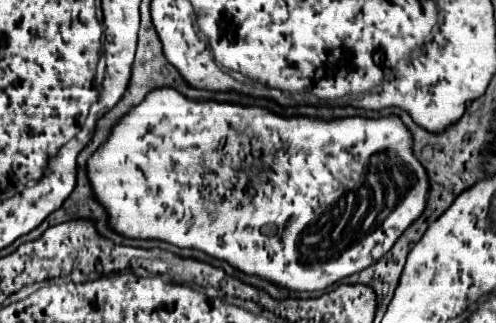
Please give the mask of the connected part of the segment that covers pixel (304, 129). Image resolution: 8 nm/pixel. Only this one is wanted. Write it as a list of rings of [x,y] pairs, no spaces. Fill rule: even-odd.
[[[172,86],[154,88],[146,94],[146,98],[138,106],[132,106],[110,128],[106,142],[102,142],[98,150],[88,158],[86,172],[88,172],[94,198],[106,210],[108,228],[114,230],[116,234],[124,238],[132,238],[132,240],[162,240],[178,248],[202,250],[208,256],[226,260],[232,268],[248,276],[258,276],[278,288],[296,290],[296,292],[326,290],[332,284],[338,284],[340,280],[352,274],[358,274],[366,270],[368,266],[376,264],[386,252],[390,252],[390,248],[404,234],[404,230],[422,216],[426,208],[426,198],[430,192],[428,172],[420,164],[420,160],[414,156],[414,150],[412,150],[412,132],[406,128],[406,124],[396,114],[382,116],[382,118],[346,116],[346,118],[334,118],[334,120],[322,120],[314,116],[280,116],[272,112],[270,108],[256,106],[256,104],[242,106],[242,104],[232,104],[232,102],[186,98]],[[261,155],[264,157],[264,165],[258,158]],[[248,184],[258,192],[256,194],[258,202],[256,200],[250,202],[246,198],[244,188]]]

